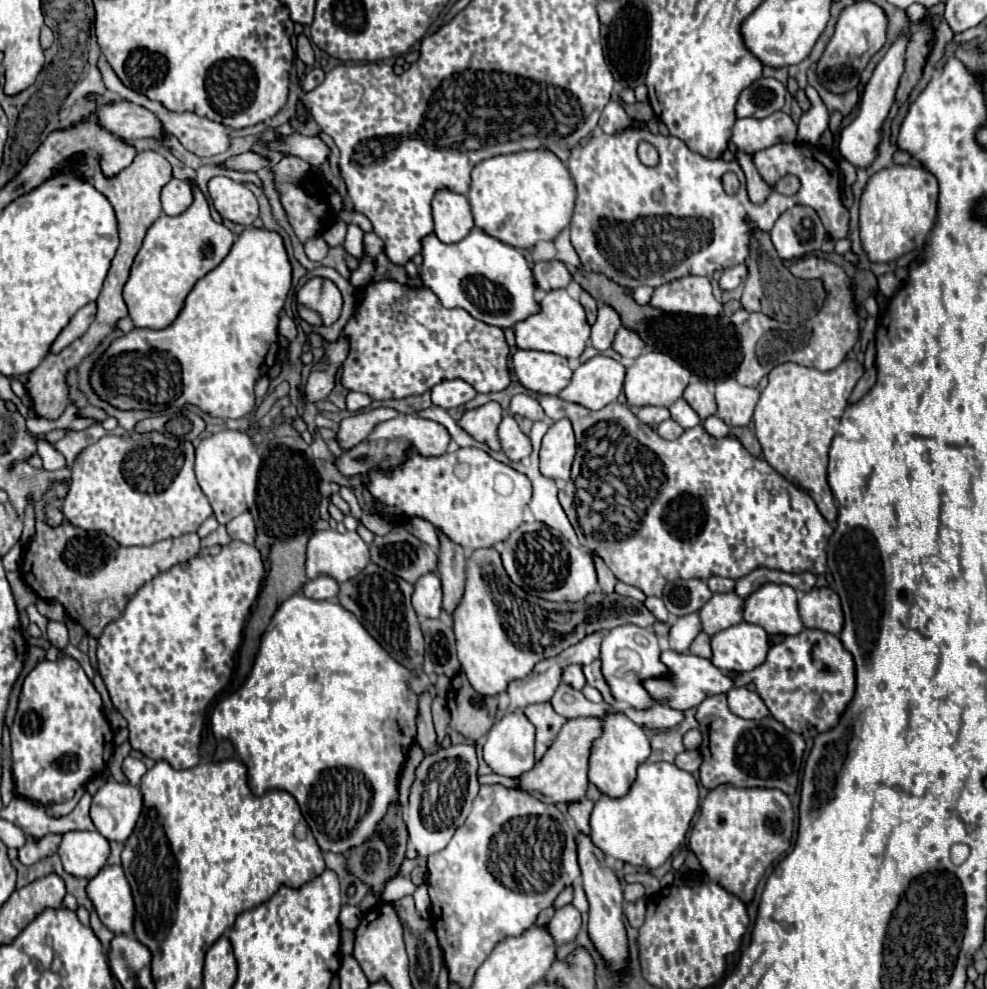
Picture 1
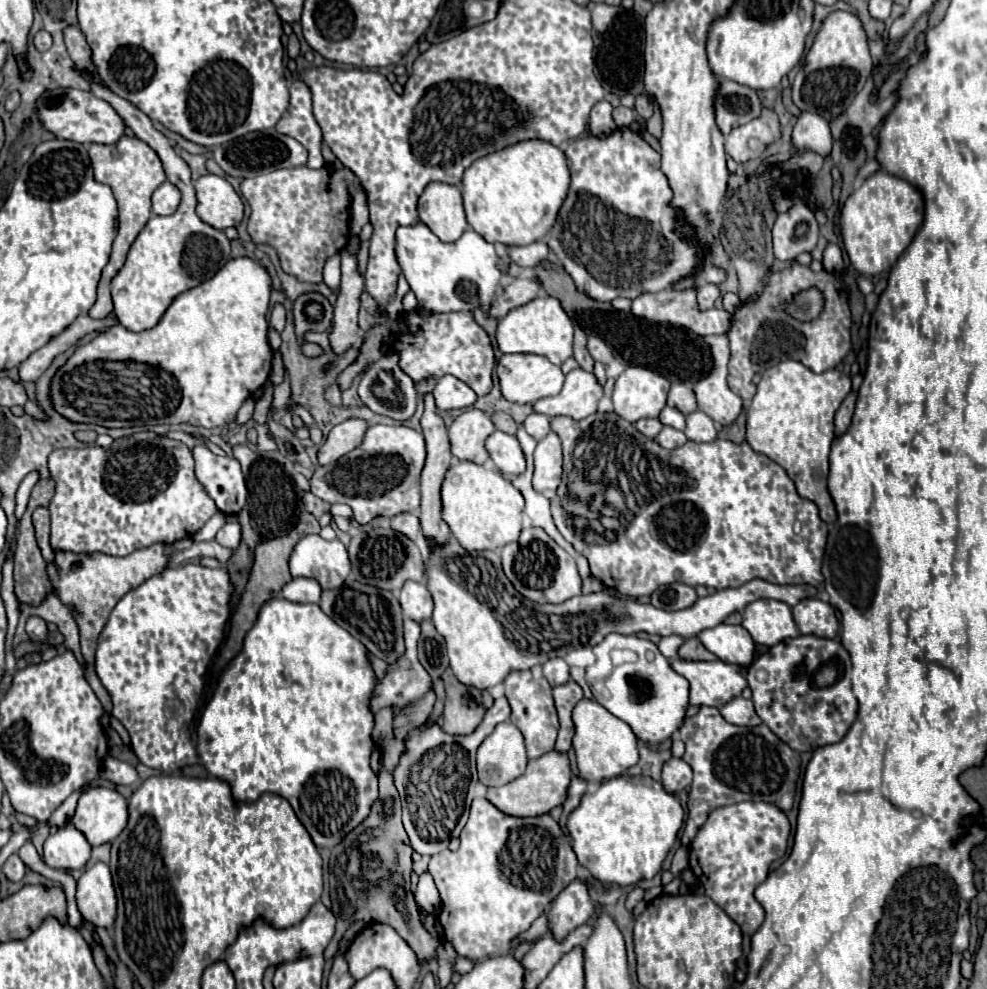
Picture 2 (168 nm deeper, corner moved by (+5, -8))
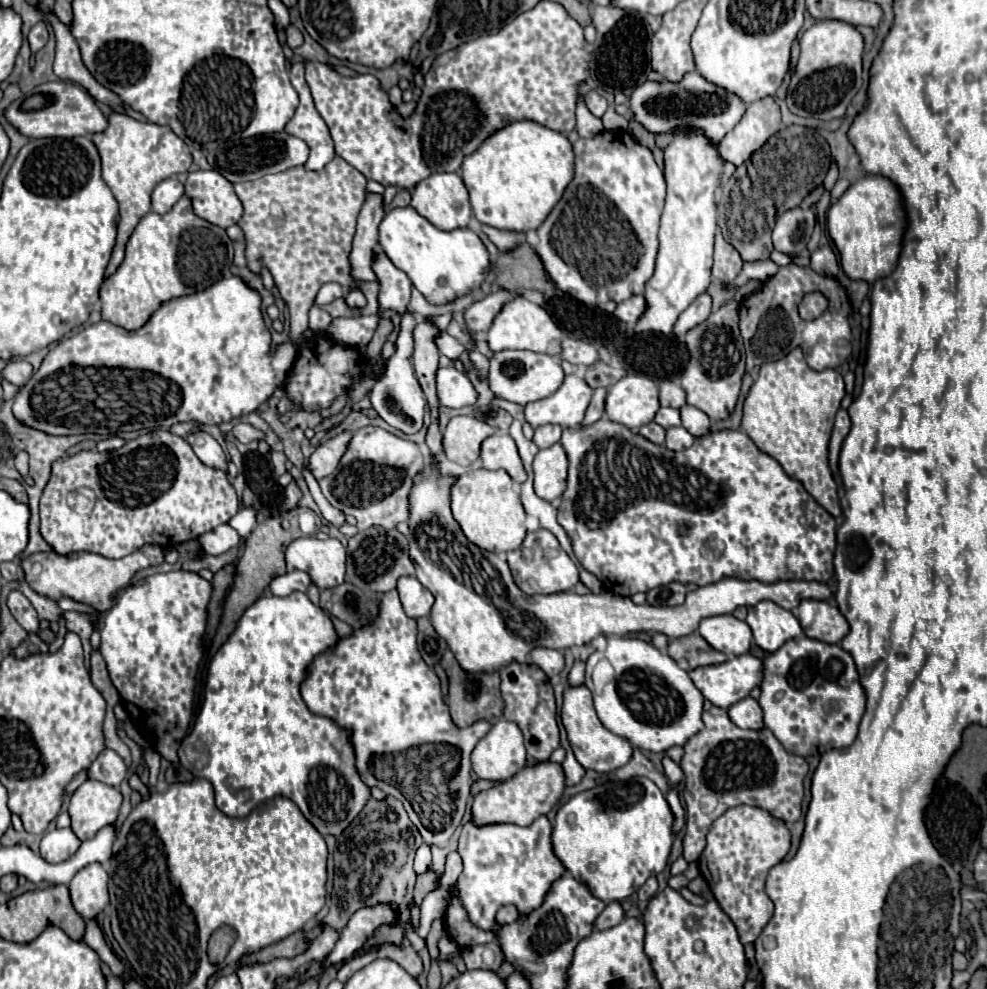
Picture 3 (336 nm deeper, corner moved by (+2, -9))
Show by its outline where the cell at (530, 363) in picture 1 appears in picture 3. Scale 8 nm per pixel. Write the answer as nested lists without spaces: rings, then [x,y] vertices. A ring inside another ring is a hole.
[[[502,350],[490,358],[488,380],[490,380],[490,390],[498,398],[526,406],[528,402],[552,396],[560,388],[564,380],[564,372],[558,358],[538,354],[538,352],[528,352],[528,350]]]

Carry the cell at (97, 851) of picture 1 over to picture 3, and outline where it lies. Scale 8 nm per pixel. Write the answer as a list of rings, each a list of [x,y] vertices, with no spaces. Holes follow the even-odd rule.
[[[56,828],[52,832],[46,832],[40,846],[42,846],[42,858],[50,864],[58,864],[74,856],[80,848],[80,838],[72,832],[72,828]]]

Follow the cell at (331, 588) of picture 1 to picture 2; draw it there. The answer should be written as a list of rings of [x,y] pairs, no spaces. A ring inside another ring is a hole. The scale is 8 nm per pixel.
[[[295,577],[283,585],[281,595],[295,603],[319,603],[321,599],[321,585],[315,579]]]

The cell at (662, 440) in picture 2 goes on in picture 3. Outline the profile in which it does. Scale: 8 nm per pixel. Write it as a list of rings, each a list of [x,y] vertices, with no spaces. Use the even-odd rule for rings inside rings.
[[[668,428],[666,430],[666,448],[670,450],[684,450],[690,448],[690,444],[694,442],[694,436],[686,430],[686,428]]]

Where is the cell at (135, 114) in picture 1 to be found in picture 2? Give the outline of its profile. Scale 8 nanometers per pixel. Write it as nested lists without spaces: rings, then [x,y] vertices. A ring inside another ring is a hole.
[[[49,89],[37,99],[37,117],[43,123],[43,129],[53,133],[59,139],[77,141],[83,145],[91,143],[115,143],[125,133],[125,123],[117,111],[103,99],[91,95],[91,91],[79,89]]]

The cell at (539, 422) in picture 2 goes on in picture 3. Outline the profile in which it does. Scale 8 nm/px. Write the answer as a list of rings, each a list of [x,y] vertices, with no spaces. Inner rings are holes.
[[[544,424],[544,426],[538,426],[534,430],[534,444],[538,448],[548,448],[550,444],[558,442],[560,440],[560,434],[562,434],[562,426],[558,424]]]

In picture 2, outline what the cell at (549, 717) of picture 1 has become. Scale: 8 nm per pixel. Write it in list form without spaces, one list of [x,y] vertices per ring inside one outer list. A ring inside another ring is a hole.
[[[533,669],[511,671],[511,675],[507,675],[507,679],[503,681],[503,687],[505,687],[505,697],[511,705],[509,721],[515,727],[519,727],[519,731],[523,733],[527,755],[531,759],[535,759],[535,757],[541,757],[541,753],[551,751],[555,745],[555,739],[557,739],[559,719],[557,719],[557,711],[553,705],[551,685],[547,683],[547,679],[543,675],[533,673]]]

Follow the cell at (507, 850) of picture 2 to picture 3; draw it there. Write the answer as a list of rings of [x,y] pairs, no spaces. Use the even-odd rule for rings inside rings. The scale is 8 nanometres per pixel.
[[[540,816],[538,820],[534,820],[530,826],[522,828],[516,824],[486,824],[486,826],[476,826],[472,820],[466,820],[462,826],[462,834],[460,834],[460,844],[458,844],[458,852],[462,856],[464,862],[464,870],[458,876],[454,888],[458,890],[458,898],[470,918],[470,922],[486,932],[492,932],[494,938],[500,938],[500,930],[502,926],[496,922],[496,912],[502,906],[516,906],[520,916],[528,916],[530,912],[534,912],[536,908],[542,906],[546,892],[550,890],[550,886],[554,884],[554,880],[558,880],[566,868],[560,862],[560,858],[554,854],[552,848],[552,824],[546,816]]]

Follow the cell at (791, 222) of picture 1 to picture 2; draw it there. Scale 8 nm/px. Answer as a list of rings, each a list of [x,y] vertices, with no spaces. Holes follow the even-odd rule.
[[[795,203],[785,213],[779,213],[773,225],[773,251],[775,257],[781,261],[793,261],[799,253],[809,253],[815,249],[819,239],[819,225],[815,219],[815,213],[805,203]]]

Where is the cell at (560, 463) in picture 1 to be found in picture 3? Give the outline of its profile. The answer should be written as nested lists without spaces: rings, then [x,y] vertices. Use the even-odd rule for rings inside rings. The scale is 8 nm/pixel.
[[[562,444],[538,450],[534,458],[534,490],[544,500],[558,498],[566,488],[566,452]]]

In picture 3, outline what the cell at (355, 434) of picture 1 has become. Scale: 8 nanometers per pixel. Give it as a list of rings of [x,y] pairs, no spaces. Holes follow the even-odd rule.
[[[342,430],[340,434],[336,434],[334,438],[326,440],[322,446],[316,448],[316,452],[308,458],[310,470],[316,476],[316,480],[320,480],[324,476],[330,476],[336,470],[336,466],[338,466],[340,458],[344,456],[350,440],[352,440],[352,432]]]

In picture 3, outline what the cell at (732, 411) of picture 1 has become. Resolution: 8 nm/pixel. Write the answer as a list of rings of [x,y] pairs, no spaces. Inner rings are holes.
[[[728,300],[718,312],[712,312],[702,324],[694,326],[686,334],[690,350],[690,364],[682,374],[682,388],[688,394],[688,404],[706,412],[710,420],[726,420],[738,402],[740,382],[744,374],[744,346],[738,332],[738,302]]]

